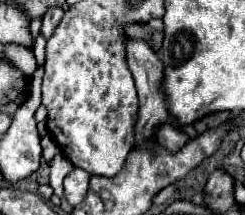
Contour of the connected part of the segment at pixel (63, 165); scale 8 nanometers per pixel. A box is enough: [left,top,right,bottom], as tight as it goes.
[49,153,74,198]

